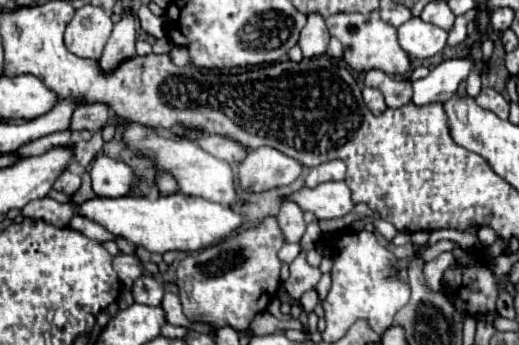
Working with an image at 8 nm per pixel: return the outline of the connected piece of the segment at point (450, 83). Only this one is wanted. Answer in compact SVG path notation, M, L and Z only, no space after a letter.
M457 57L441 61L425 79L413 81L413 103L427 105L435 101L449 101L463 79L477 67L477 61L471 57Z

